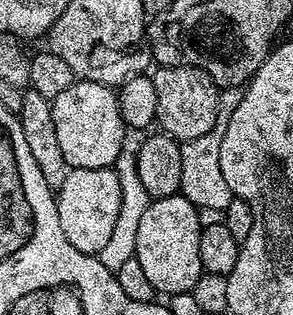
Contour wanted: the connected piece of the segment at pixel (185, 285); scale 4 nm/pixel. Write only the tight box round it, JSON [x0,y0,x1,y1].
[135,194,204,296]

